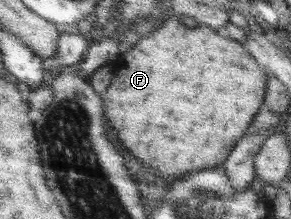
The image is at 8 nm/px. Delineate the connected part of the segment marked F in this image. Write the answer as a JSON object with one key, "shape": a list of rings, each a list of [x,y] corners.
{"shape":[[[171,16],[159,29],[120,56],[102,102],[117,140],[143,166],[151,168],[171,184],[191,172],[225,163],[237,141],[245,136],[249,125],[263,108],[269,74],[239,42],[223,38],[206,25],[190,29],[179,18]]]}

